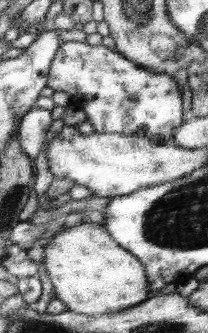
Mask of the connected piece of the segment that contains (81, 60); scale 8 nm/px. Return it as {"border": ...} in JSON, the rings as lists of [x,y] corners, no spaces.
{"border":[[[61,43],[48,73],[48,86],[55,92],[66,92],[74,102],[80,103],[96,134],[144,135],[161,144],[168,144],[169,140],[173,140],[173,130],[177,130],[179,124],[188,118],[183,115],[183,94],[179,94],[178,83],[175,84],[171,74],[159,74],[144,66],[137,66],[131,59],[104,45]]]}

